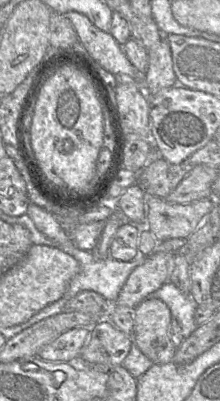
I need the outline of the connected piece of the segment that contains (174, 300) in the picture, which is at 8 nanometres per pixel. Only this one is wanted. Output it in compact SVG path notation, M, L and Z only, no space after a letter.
M170 281L166 282L150 297L163 301L170 309L172 318L180 324L183 338L189 337L196 329L195 311L199 307L190 293L180 291Z

